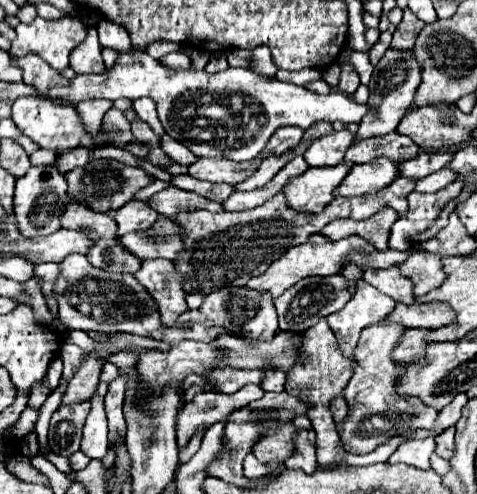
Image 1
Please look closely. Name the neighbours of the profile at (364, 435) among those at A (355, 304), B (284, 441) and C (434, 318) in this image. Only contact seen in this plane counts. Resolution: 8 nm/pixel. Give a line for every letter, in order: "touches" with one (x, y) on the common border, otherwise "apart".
A: touches (361, 332)
B: apart
C: touches (397, 323)

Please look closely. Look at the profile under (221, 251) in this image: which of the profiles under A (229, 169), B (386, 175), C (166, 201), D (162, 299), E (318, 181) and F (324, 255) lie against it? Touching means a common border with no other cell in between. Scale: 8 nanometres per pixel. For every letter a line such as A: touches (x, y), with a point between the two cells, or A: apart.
A: apart
B: touches (367, 194)
C: touches (197, 209)
D: touches (180, 277)
E: touches (303, 212)
F: touches (279, 257)

